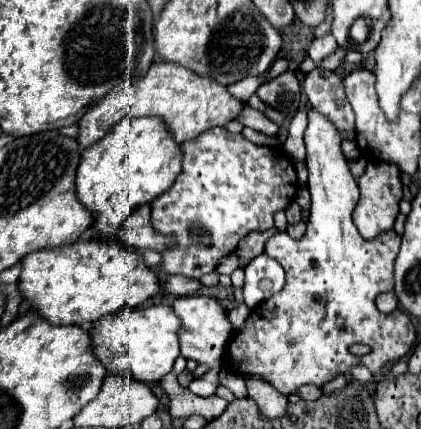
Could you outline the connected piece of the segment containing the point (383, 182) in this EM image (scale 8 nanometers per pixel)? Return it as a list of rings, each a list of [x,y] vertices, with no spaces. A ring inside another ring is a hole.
[[[369,161],[365,173],[357,179],[357,183],[359,183],[361,197],[359,197],[357,207],[353,211],[353,221],[359,229],[359,233],[363,235],[363,239],[373,241],[383,231],[393,229],[395,217],[399,213],[399,201],[403,197],[403,189],[401,189],[401,181],[399,181],[399,169],[395,169],[393,165],[381,163],[381,161]]]

